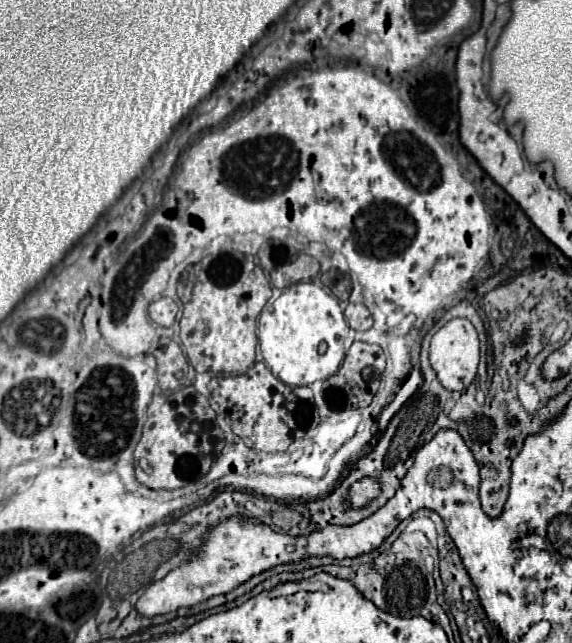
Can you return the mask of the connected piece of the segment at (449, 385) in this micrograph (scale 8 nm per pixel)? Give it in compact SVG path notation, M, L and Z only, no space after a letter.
M453 318L447 322L433 338L429 346L429 362L433 372L437 374L439 382L447 390L463 390L471 384L471 380L477 374L477 364L479 364L479 338L477 330L467 318Z

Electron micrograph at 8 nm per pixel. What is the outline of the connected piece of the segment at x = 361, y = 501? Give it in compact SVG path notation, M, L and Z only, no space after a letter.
M363 478L361 482L355 482L349 490L349 506L361 508L369 500L373 500L379 494L379 484L373 478Z

